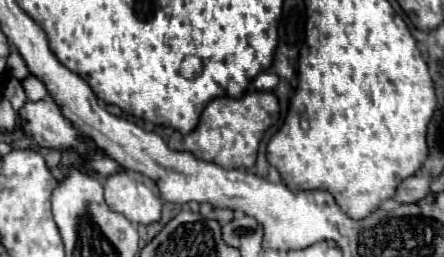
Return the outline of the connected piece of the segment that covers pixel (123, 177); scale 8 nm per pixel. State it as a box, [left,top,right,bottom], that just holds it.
[105,172,163,224]

